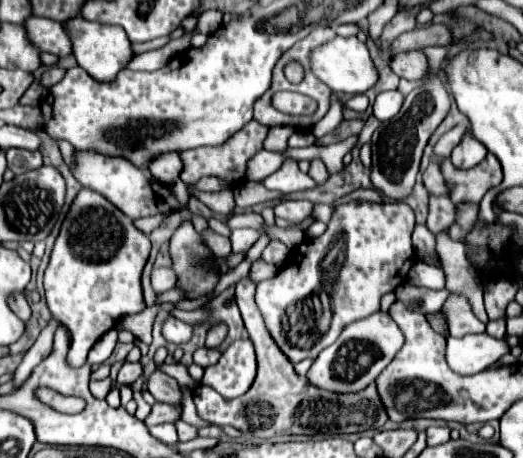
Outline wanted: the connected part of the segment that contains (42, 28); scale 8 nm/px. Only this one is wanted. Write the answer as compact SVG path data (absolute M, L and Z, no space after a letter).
M31 16L23 24L29 42L39 48L41 52L51 52L55 56L67 56L71 54L71 44L69 36L63 30L61 22L47 20L47 18L37 18Z

